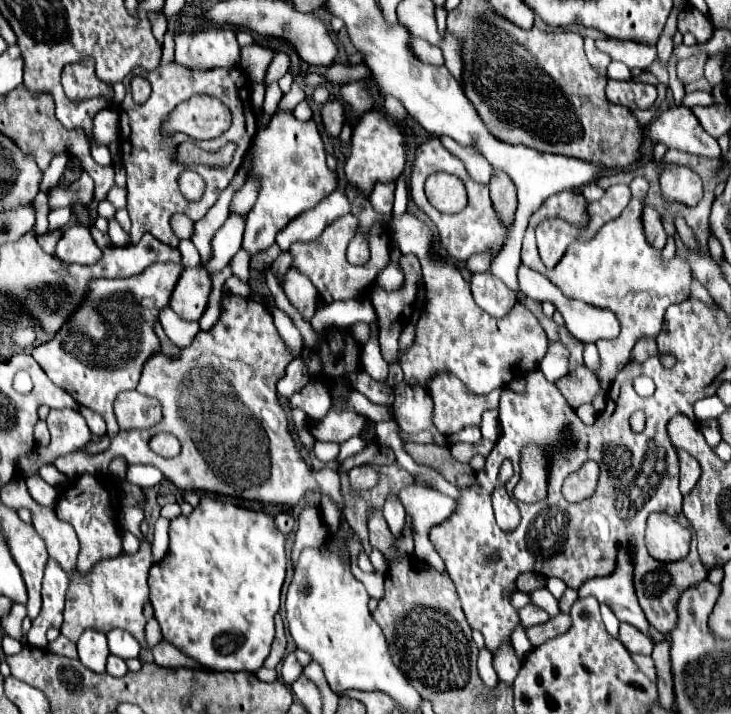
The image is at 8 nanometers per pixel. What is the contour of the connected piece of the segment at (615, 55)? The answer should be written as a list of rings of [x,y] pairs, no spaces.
[[[599,38],[595,46],[609,54],[613,60],[627,64],[629,68],[649,68],[657,60],[657,48],[651,44],[641,44],[633,40],[617,40],[617,38]]]

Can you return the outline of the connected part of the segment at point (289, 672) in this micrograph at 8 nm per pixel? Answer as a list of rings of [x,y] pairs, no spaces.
[[[287,654],[283,664],[281,664],[281,678],[283,678],[281,682],[289,686],[289,684],[293,684],[301,676],[301,672],[303,672],[303,666],[297,662],[295,654]]]

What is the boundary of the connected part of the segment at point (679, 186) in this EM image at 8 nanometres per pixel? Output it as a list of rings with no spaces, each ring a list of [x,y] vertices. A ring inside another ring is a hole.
[[[667,164],[661,174],[661,196],[671,204],[697,206],[703,196],[701,178],[687,166]]]

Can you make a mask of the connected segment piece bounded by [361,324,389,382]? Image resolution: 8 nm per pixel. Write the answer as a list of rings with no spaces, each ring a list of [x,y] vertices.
[[[371,324],[371,340],[362,346],[361,365],[373,379],[385,382],[389,373],[389,364],[383,359],[378,340],[379,327]]]

